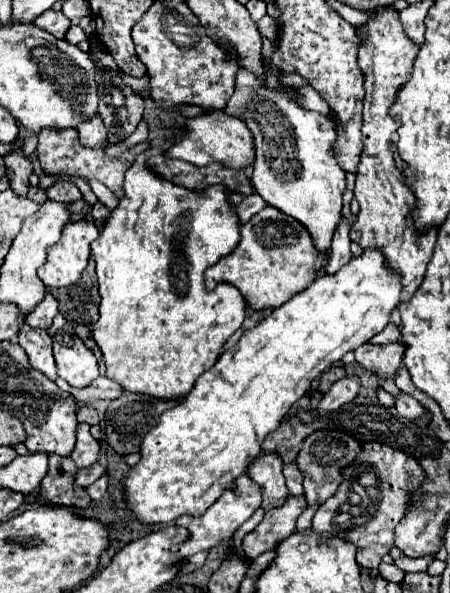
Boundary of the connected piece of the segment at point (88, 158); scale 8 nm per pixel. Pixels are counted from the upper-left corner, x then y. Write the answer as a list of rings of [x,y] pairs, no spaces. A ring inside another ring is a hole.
[[[42,130],[38,134],[38,160],[42,164],[42,170],[48,175],[53,174],[70,174],[72,176],[80,176],[80,178],[96,178],[100,182],[104,182],[118,198],[124,196],[122,192],[122,172],[126,172],[136,157],[150,147],[148,142],[141,142],[132,148],[128,148],[126,152],[114,156],[114,158],[106,158],[104,150],[108,146],[108,142],[104,142],[104,146],[92,150],[86,146],[80,146],[78,140],[78,130]]]

